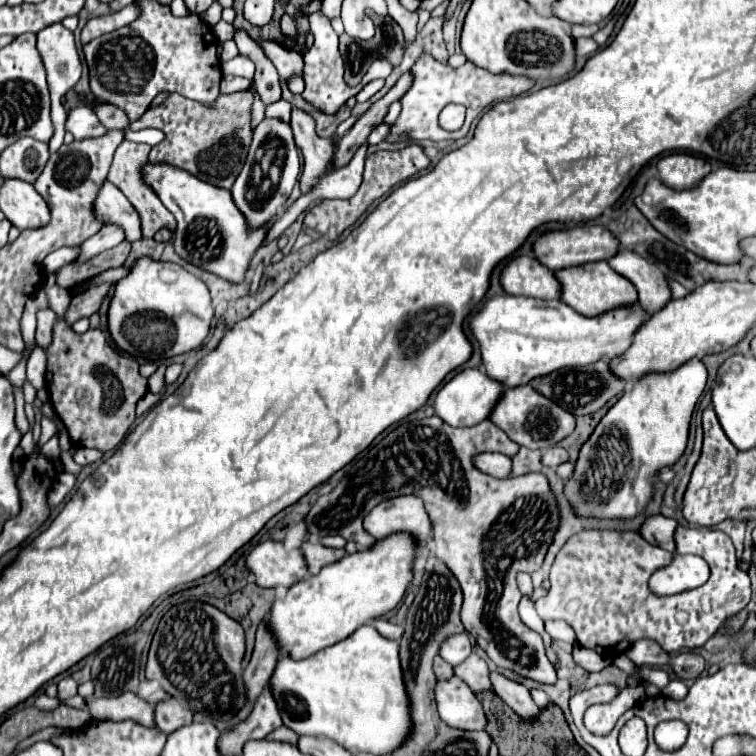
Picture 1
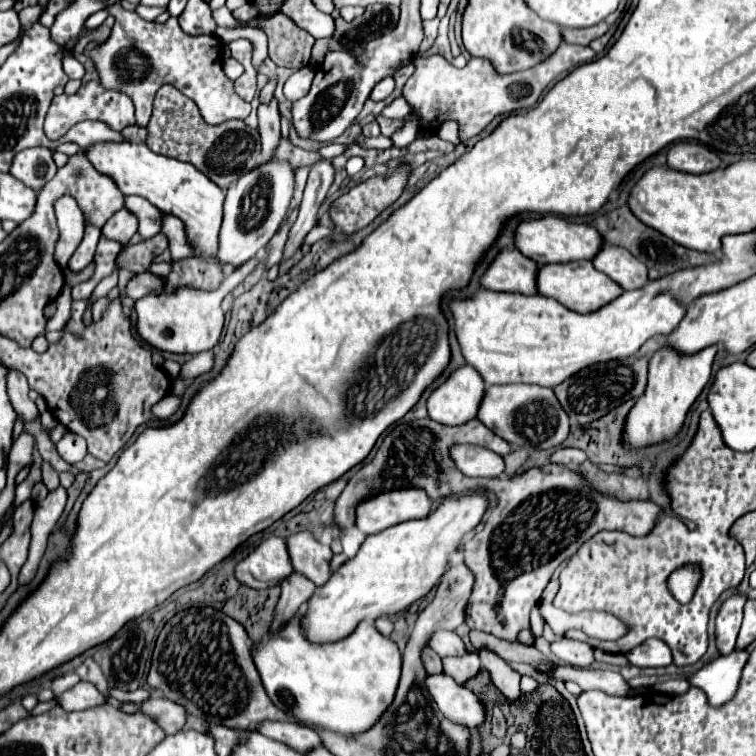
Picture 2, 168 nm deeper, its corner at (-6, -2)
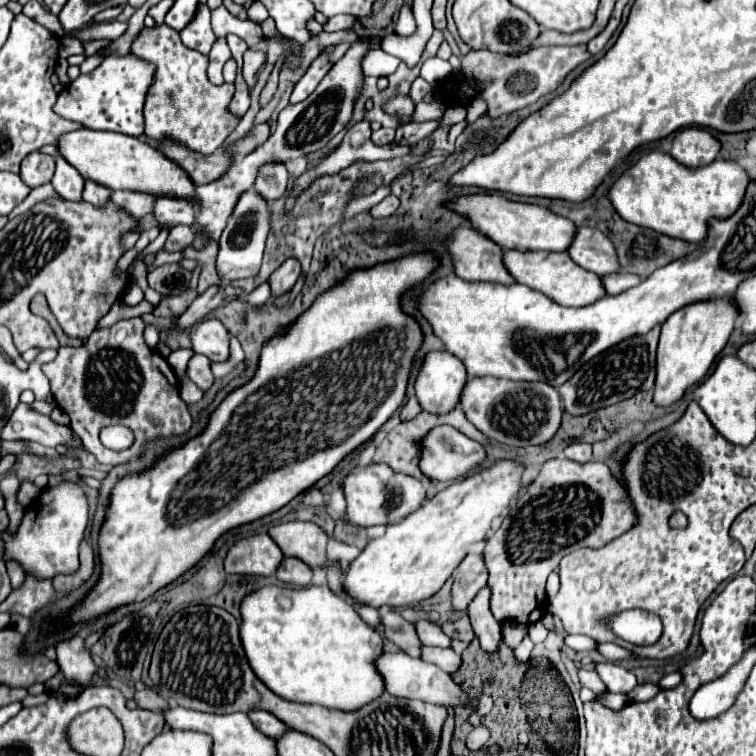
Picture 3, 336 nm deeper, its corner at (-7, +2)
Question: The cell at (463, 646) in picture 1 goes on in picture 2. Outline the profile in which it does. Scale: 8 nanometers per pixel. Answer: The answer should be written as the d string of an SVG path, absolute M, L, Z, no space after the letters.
M435 631L429 639L429 647L439 655L439 657L447 657L447 655L463 655L465 645L461 641L461 637L453 631Z

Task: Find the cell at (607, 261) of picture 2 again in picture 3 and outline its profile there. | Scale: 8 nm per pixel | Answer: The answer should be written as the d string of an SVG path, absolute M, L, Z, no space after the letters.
M580 227L568 253L580 267L600 277L622 271L612 241L598 229Z

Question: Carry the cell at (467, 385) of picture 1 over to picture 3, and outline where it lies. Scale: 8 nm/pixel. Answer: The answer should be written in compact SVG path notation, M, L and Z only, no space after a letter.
M434 351L426 355L416 379L416 397L424 411L444 415L458 407L464 383L468 383L464 363L448 351Z

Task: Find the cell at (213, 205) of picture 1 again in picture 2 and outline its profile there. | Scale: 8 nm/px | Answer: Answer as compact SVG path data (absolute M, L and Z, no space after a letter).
M93 143L83 149L91 165L115 181L123 195L139 195L159 207L163 213L179 217L185 223L191 245L203 255L213 257L219 243L219 227L223 219L223 191L191 163L183 163L151 151L145 143Z

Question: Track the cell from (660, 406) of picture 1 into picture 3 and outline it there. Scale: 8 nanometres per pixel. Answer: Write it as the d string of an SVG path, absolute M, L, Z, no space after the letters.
M722 297L706 303L692 303L682 311L676 311L662 325L658 353L656 353L656 385L654 405L670 407L676 403L692 385L700 383L712 367L716 355L728 343L728 337L736 323L736 307L730 297Z

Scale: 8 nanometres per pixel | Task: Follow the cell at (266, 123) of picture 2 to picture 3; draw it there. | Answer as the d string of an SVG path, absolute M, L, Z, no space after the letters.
M264 163L264 167L260 167L258 171L254 189L260 191L260 195L264 195L268 203L272 203L284 193L286 181L288 181L288 169L284 163Z

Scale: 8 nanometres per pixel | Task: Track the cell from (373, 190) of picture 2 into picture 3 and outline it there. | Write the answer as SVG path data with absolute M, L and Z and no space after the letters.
M388 195L384 201L380 201L378 205L374 205L372 209L368 209L368 213L374 219L382 219L382 217L392 215L396 211L396 207L398 207L398 197L396 195Z

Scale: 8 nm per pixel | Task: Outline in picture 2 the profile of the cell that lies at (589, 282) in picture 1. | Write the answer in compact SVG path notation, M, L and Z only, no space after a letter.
M575 261L575 263L537 265L537 293L557 299L561 305L565 305L571 311L591 313L595 309L601 309L615 297L619 297L623 289L617 283L611 283L611 279L607 279L607 275L603 275L601 271L595 271L589 261Z

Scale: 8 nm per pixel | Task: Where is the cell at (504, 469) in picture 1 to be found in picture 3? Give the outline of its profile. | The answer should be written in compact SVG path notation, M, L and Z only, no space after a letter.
M440 425L440 427L434 427L428 433L428 437L422 441L420 469L432 481L454 481L454 479L466 475L468 471L472 471L474 467L482 465L484 459L486 459L486 449L478 441L452 429L450 425Z

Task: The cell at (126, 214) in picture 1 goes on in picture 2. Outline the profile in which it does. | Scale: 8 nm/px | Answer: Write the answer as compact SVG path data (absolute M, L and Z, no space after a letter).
M125 197L125 207L129 211L135 211L137 219L139 219L139 233L143 239L155 237L161 231L161 221L163 221L163 211L159 211L155 205L147 203L147 199L143 197Z

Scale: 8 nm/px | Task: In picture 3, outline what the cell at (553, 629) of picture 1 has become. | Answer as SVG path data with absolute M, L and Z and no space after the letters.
M640 609L626 610L622 615L612 615L605 620L605 624L620 639L636 645L650 645L658 641L658 635L662 633L660 617Z

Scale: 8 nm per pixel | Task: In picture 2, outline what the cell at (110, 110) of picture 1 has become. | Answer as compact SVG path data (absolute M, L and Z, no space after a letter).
M137 125L137 127L125 127L125 129L121 131L121 135L123 135L123 139L127 139L127 141L141 141L141 143L147 141L147 131L141 129L139 125Z

